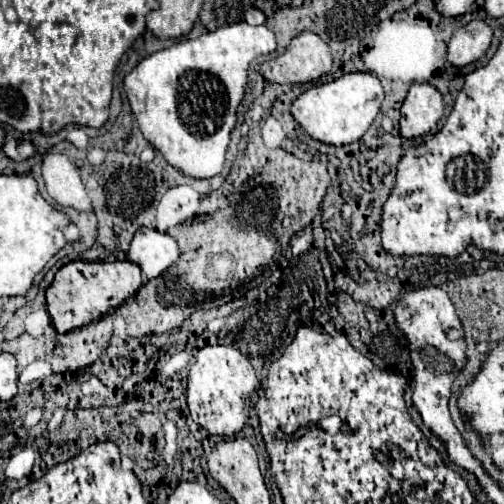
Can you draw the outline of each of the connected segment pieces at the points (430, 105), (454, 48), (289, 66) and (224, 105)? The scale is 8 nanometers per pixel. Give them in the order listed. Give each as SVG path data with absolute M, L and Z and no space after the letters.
M414 83L400 113L400 135L406 139L422 137L436 129L444 113L442 95L428 83Z
M470 21L458 29L448 43L448 61L452 67L464 67L480 59L492 41L492 29L484 21Z
M302 31L288 49L271 61L261 64L260 72L276 83L308 83L320 79L332 69L330 47L312 31Z
M246 21L202 33L196 39L184 39L168 49L144 57L126 77L124 91L130 101L138 127L148 143L178 171L188 177L208 179L222 171L230 133L236 125L236 111L248 87L248 67L254 59L276 49L276 37L266 25L252 27Z

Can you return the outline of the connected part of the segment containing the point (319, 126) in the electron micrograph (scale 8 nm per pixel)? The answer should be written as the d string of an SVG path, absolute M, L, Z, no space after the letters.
M346 73L332 83L310 87L292 101L290 113L300 127L316 141L328 145L348 145L360 141L376 119L384 93L380 81L372 73Z

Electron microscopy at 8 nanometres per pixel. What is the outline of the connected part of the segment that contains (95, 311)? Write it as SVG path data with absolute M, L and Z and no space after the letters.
M70 261L68 265L58 269L52 285L46 289L46 303L52 325L58 333L68 333L82 325L88 325L124 303L124 299L134 295L140 285L140 269L130 261Z

